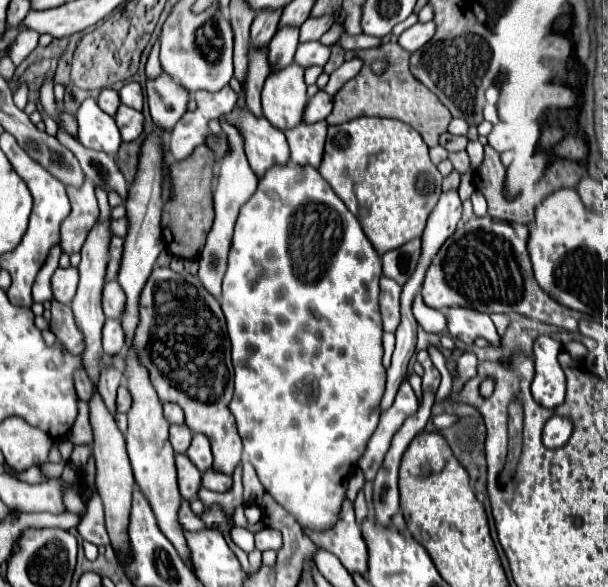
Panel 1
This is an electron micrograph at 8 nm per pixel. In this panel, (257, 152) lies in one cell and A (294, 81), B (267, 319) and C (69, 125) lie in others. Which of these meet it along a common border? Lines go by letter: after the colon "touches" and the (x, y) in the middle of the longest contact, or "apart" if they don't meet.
A: touches (272, 125)
B: touches (272, 168)
C: apart

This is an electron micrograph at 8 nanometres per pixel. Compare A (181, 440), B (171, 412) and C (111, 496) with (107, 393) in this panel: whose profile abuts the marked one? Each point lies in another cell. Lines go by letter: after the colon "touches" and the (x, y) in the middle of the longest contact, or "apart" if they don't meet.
A: apart
B: apart
C: touches (104, 404)

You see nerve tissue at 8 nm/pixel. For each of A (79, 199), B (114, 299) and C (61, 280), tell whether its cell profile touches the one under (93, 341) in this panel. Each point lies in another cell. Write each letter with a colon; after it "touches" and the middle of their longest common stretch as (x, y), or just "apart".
A: touches (86, 235)
B: touches (101, 301)
C: touches (77, 286)

